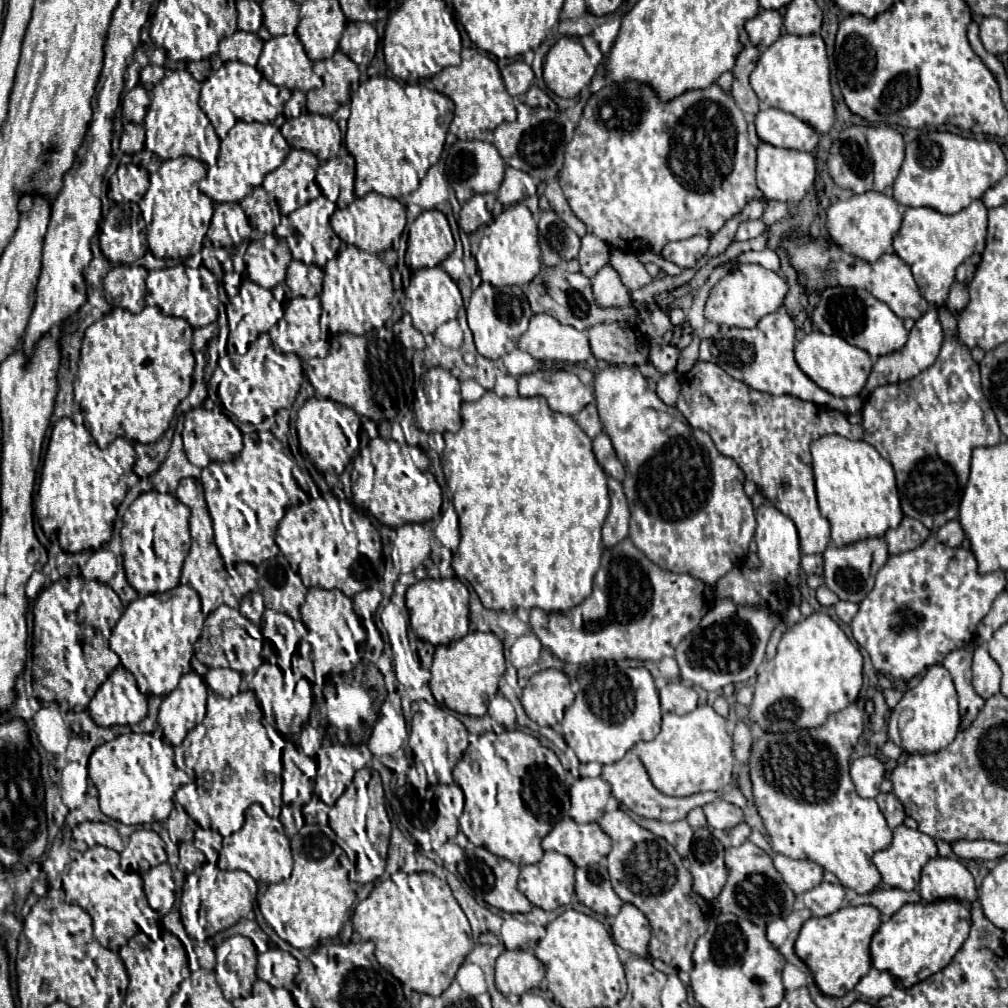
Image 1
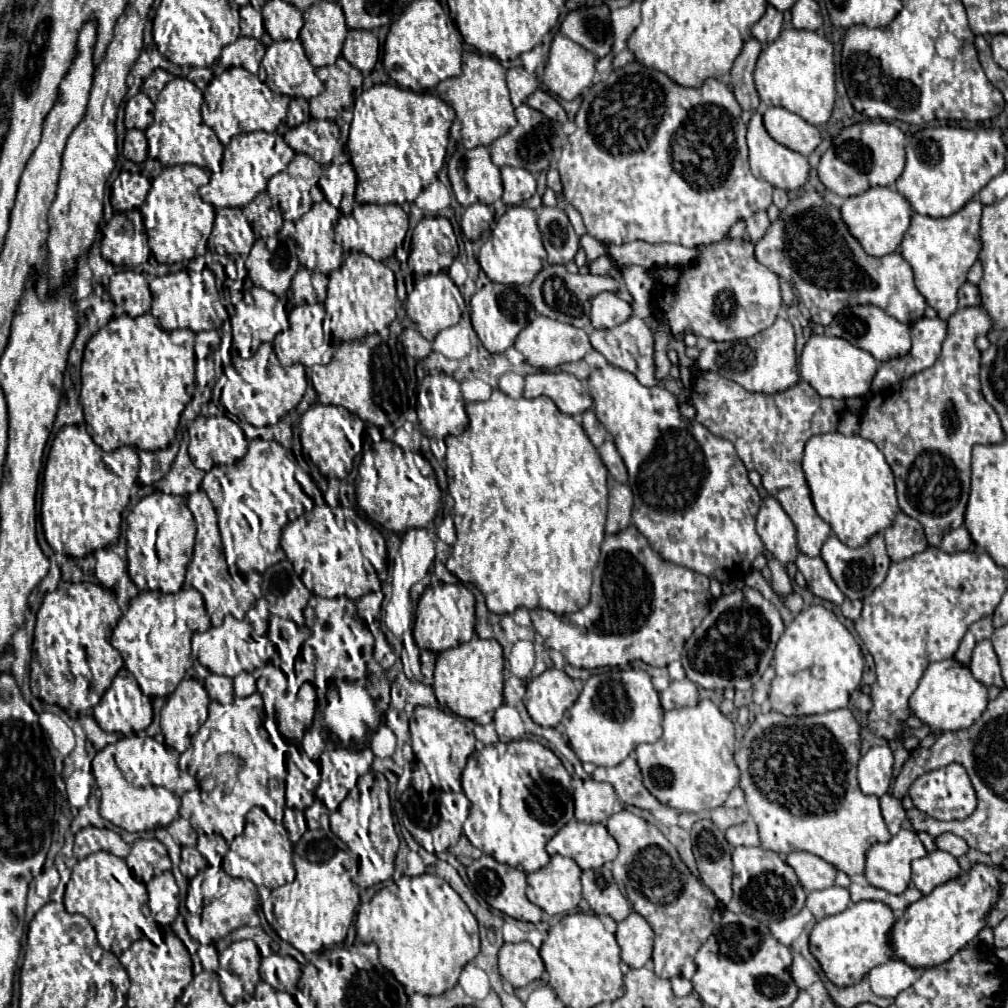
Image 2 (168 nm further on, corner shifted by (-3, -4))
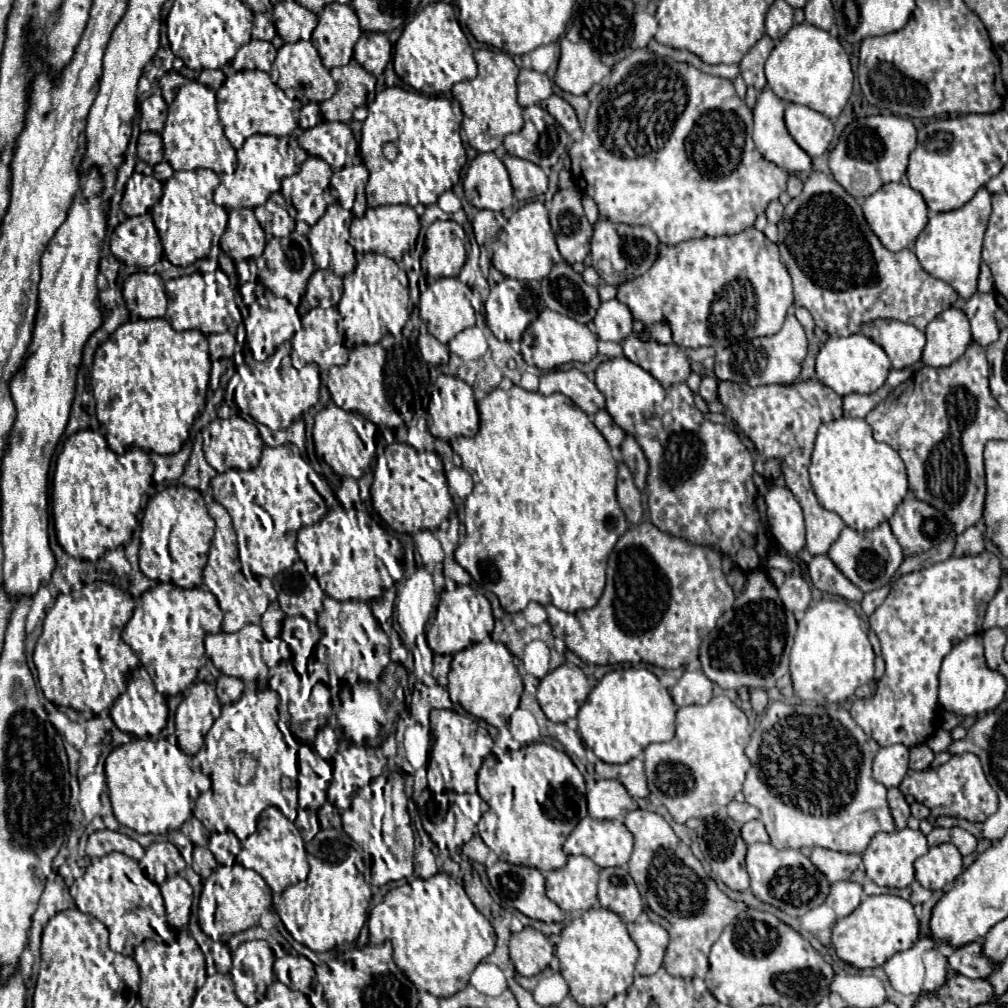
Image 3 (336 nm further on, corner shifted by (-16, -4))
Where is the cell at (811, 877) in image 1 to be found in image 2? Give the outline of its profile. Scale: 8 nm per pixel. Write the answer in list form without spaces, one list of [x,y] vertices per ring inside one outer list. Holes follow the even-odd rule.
[[[793,851],[793,853],[789,853],[787,863],[795,869],[805,891],[825,889],[825,887],[831,887],[835,883],[837,869],[813,853]]]

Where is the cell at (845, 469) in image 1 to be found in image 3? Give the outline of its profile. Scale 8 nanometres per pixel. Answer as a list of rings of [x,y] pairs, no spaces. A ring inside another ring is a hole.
[[[850,417],[820,425],[810,463],[810,483],[818,503],[840,515],[858,533],[872,531],[888,521],[908,495],[908,477],[900,455],[872,437],[872,427],[866,419]]]

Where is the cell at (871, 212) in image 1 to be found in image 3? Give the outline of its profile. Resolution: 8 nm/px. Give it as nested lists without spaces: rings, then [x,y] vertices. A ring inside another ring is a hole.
[[[888,183],[882,189],[878,189],[876,193],[868,195],[862,203],[862,211],[864,217],[870,225],[870,229],[874,231],[874,235],[880,239],[880,243],[890,249],[890,251],[902,251],[910,245],[914,245],[916,237],[922,233],[922,229],[926,227],[926,203],[920,197],[920,193],[916,193],[912,187],[904,185],[904,183]]]

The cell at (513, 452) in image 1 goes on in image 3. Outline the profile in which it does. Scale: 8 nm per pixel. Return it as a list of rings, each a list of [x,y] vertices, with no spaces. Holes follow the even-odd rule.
[[[512,387],[508,391],[494,389],[490,395],[486,395],[482,401],[478,401],[478,413],[480,413],[480,431],[474,437],[458,437],[452,441],[454,451],[462,459],[462,469],[470,473],[474,481],[474,491],[466,497],[466,537],[456,549],[456,561],[472,575],[472,579],[492,591],[498,599],[504,611],[508,613],[518,613],[524,611],[530,601],[536,601],[540,605],[556,605],[558,609],[566,613],[576,613],[582,609],[590,609],[598,603],[604,583],[606,583],[606,561],[610,551],[614,549],[618,537],[626,531],[626,517],[616,501],[616,461],[610,455],[610,445],[602,437],[602,433],[596,429],[596,425],[590,421],[590,417],[572,403],[562,393],[552,393],[552,395],[542,395],[542,393],[530,393],[522,387]]]

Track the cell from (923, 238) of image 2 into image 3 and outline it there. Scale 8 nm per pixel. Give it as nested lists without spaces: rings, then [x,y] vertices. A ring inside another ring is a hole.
[[[982,187],[964,207],[948,213],[930,213],[928,225],[916,239],[916,257],[922,265],[922,269],[936,277],[946,281],[958,297],[968,301],[976,293],[978,275],[980,275],[980,263],[982,263],[982,239],[990,217],[990,193]]]

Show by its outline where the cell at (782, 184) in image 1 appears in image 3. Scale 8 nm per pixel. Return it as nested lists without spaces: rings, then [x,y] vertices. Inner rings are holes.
[[[770,89],[760,91],[758,95],[758,103],[754,107],[754,143],[756,149],[762,153],[762,157],[774,165],[778,165],[780,169],[784,169],[790,175],[798,175],[798,173],[810,173],[812,171],[812,159],[810,155],[792,139],[792,135],[788,133],[786,125],[784,125],[784,109],[786,103],[780,101]]]

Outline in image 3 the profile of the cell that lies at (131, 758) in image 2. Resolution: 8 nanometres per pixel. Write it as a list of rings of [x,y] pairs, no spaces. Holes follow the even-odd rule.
[[[132,739],[130,743],[116,747],[106,757],[105,776],[116,819],[122,825],[126,825],[138,833],[154,833],[154,835],[166,835],[168,831],[180,829],[182,823],[192,817],[194,801],[199,794],[211,788],[211,780],[202,773],[195,755],[193,757],[186,755],[184,751],[178,749],[178,745],[168,743],[166,739],[156,739],[156,741],[154,739]]]

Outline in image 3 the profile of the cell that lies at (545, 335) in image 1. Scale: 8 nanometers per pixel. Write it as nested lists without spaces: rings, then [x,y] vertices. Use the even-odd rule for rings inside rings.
[[[544,309],[540,313],[540,317],[526,329],[526,333],[522,337],[522,357],[526,359],[528,365],[550,371],[550,369],[562,367],[572,361],[580,361],[580,363],[592,361],[598,353],[596,345],[598,345],[598,337],[588,325],[576,323],[570,317],[564,317],[560,313]]]

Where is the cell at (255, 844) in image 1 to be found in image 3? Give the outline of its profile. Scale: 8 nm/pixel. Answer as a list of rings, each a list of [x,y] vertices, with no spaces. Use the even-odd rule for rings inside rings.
[[[268,807],[260,813],[258,829],[242,841],[242,851],[236,855],[236,862],[262,875],[262,879],[270,885],[274,893],[282,893],[286,887],[304,881],[309,873],[305,842],[301,833],[292,821],[282,815],[278,807]]]

